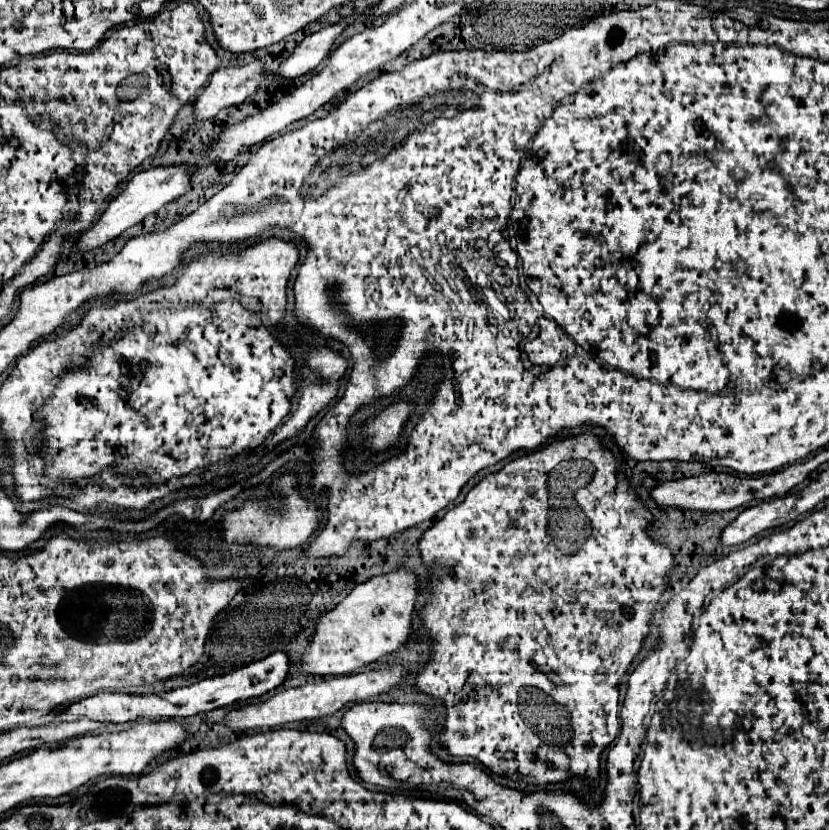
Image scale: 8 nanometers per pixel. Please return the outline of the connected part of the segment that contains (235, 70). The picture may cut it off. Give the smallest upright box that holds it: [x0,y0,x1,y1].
[196,61,266,121]

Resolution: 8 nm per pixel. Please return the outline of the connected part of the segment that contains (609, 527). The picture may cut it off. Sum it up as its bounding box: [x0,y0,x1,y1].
[416,433,672,783]

